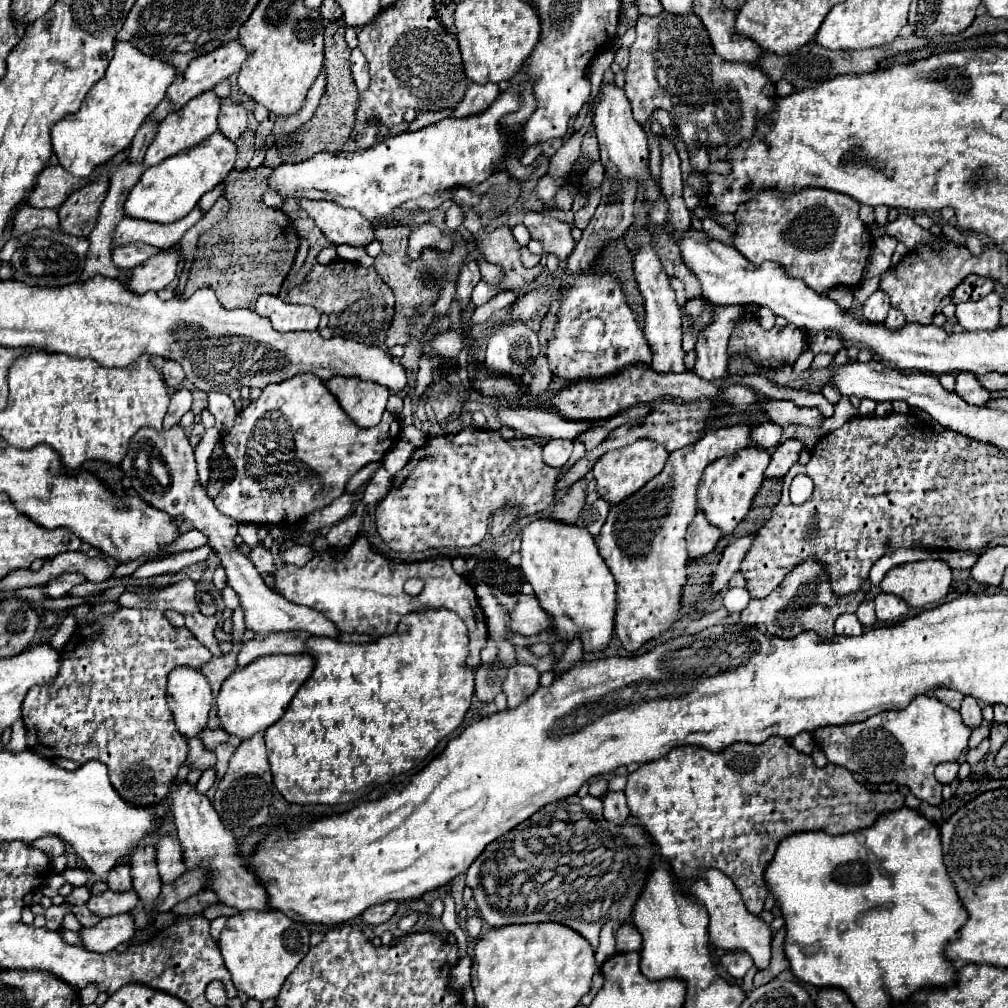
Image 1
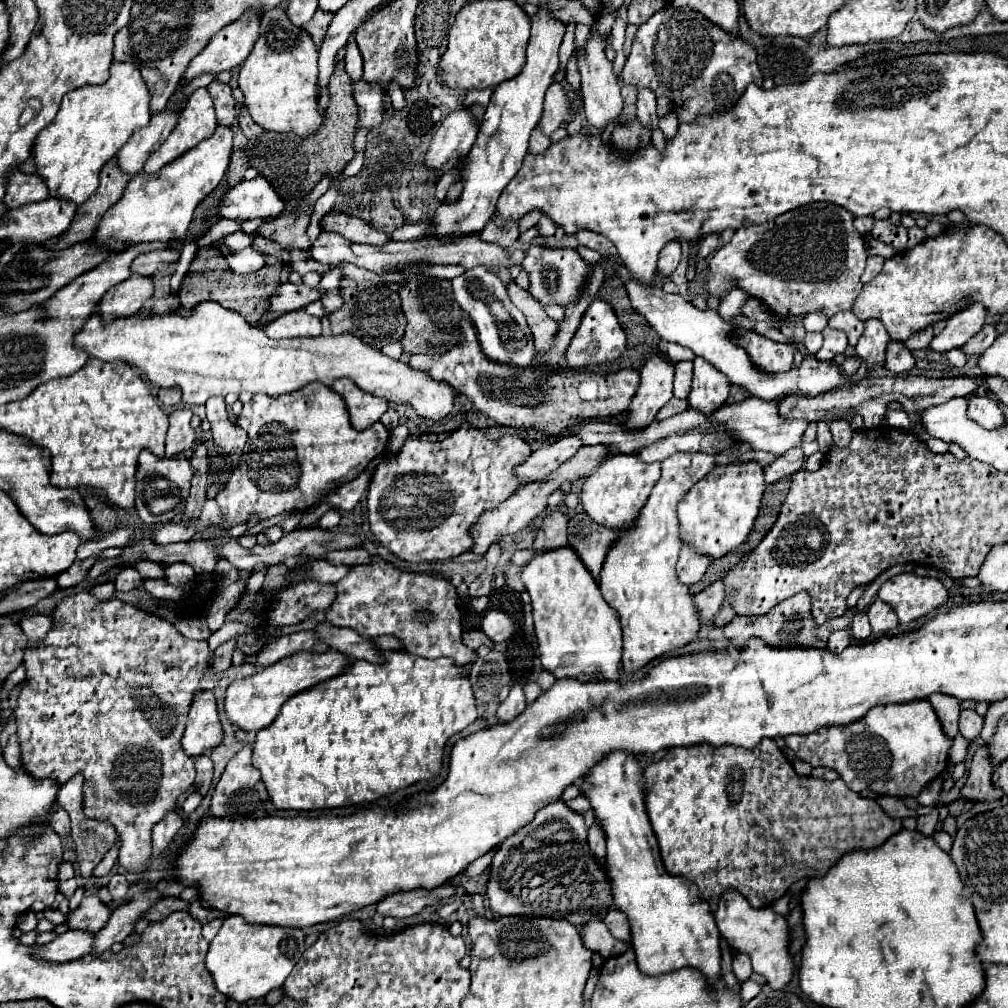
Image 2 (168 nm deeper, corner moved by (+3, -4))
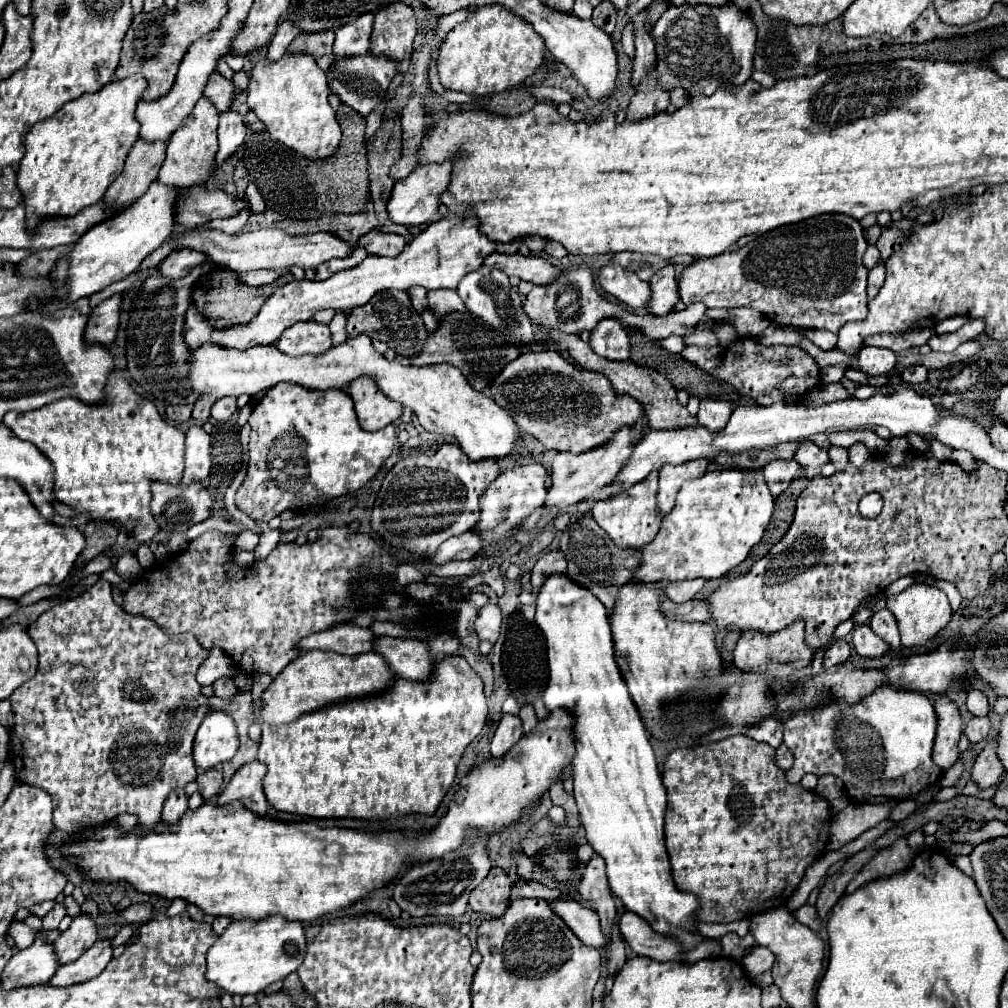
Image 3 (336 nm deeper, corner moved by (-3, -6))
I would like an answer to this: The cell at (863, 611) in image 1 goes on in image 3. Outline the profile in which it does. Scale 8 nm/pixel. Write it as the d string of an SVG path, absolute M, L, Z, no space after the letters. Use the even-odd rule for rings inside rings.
M857 625L853 629L853 647L857 651L857 655L865 657L865 659L875 659L875 657L881 657L885 653L891 653L893 649L883 643L883 639L879 639L871 627L867 625Z

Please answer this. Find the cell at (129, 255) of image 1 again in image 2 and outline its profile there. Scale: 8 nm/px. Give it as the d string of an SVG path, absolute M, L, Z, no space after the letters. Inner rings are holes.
M159 249L159 251L141 253L131 263L131 271L137 275L155 275L165 271L177 259L179 259L179 253L175 249Z

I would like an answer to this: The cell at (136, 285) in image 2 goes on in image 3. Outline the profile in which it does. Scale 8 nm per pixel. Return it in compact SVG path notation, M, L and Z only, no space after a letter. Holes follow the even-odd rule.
M113 295L107 301L101 301L89 315L87 327L85 327L85 343L87 345L103 345L107 347L117 333L119 327L119 307L121 307L121 295Z

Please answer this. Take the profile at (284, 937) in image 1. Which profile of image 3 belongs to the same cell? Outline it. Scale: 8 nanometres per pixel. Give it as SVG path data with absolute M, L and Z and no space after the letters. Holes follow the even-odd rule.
M279 915L265 917L259 921L239 919L231 921L229 927L219 935L219 939L207 951L207 981L235 995L257 995L271 983L285 979L289 973L297 971L305 955L305 935L299 921L289 921Z

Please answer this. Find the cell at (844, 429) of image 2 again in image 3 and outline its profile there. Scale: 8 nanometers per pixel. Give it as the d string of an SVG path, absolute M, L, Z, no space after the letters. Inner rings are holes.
M855 443L853 447L849 447L849 461L851 461L851 465L855 465L857 469L863 467L863 463L865 463L869 457L871 457L871 453L869 453L869 449L867 449L863 443Z

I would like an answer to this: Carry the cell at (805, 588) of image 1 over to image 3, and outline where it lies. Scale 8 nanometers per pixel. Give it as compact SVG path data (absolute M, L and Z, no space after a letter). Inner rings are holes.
M793 623L791 627L785 627L783 631L779 631L777 635L759 635L757 631L747 631L739 637L739 643L733 651L733 661L735 667L741 671L759 671L771 677L787 677L803 667L807 667L813 659L813 651L805 645L803 639L803 623Z

